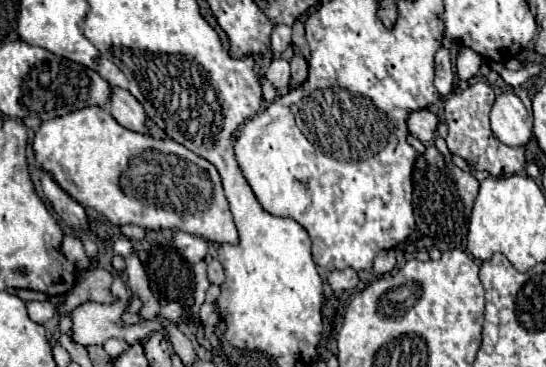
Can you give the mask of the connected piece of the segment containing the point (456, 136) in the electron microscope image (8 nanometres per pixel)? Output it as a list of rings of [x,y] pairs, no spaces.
[[[486,82],[470,84],[466,90],[458,90],[454,94],[448,94],[444,102],[444,118],[448,122],[448,148],[450,152],[464,158],[472,170],[486,170],[492,176],[506,176],[506,174],[518,174],[526,166],[524,148],[512,148],[502,144],[498,138],[494,138],[488,122],[488,114],[494,102],[494,90]]]

